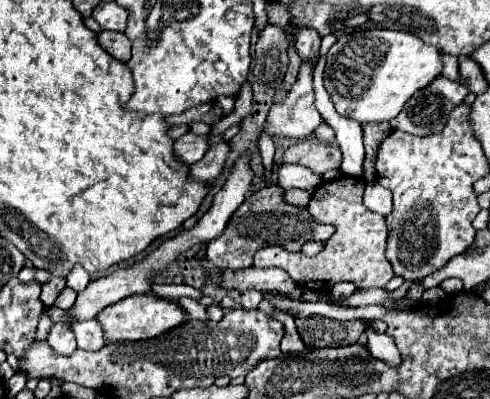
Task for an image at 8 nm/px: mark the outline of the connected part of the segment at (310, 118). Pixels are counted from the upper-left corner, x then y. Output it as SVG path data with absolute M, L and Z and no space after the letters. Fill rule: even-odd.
M304 62L298 74L298 82L286 94L286 102L274 104L268 114L268 124L264 134L270 136L288 136L288 138L306 138L310 136L322 116L314 106L314 88L312 88L314 66Z

